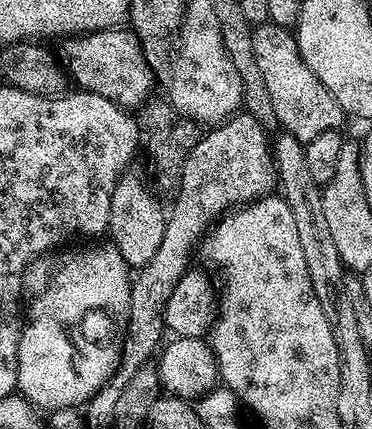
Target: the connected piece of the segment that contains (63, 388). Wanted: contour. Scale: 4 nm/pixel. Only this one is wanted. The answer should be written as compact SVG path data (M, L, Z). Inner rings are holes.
M106 241L100 247L81 247L77 251L63 251L67 249L59 249L54 253L43 253L38 257L32 258L31 262L27 264L22 274L22 286L25 288L25 295L31 298L31 308L26 308L25 324L22 326L19 334L19 348L17 349L17 391L23 398L34 403L36 408L54 409L56 407L79 407L83 405L86 399L91 399L103 386L106 385L110 379L119 370L119 356L123 354L123 336L127 326L127 314L129 313L129 297L131 296L131 280L132 276L129 274L127 262L121 257L119 248L115 246L114 242ZM71 279L79 279L79 281L97 281L95 285L101 285L105 289L109 289L109 301L99 303L99 305L107 305L103 309L105 311L97 311L93 309L93 319L101 323L101 327L93 329L91 333L95 333L93 337L85 337L83 339L83 351L103 351L103 355L89 355L89 357L81 357L81 353L77 353L79 365L75 365L75 351L69 347L69 337L65 341L63 331L55 319L55 303L59 299L65 301L65 297L61 297L65 293L65 285Z

